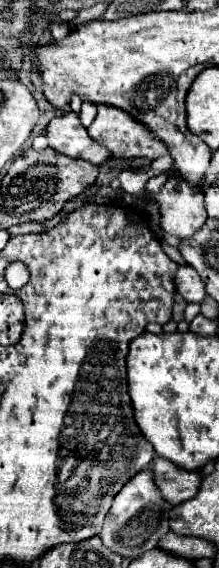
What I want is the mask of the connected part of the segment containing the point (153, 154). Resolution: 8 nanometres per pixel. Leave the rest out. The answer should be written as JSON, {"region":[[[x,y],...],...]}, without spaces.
{"region":[[[97,105],[97,117],[95,121],[87,127],[87,133],[93,141],[99,141],[103,147],[107,147],[109,151],[113,151],[113,157],[145,157],[145,159],[159,159],[169,155],[169,147],[165,147],[165,143],[153,141],[155,137],[151,135],[149,129],[145,129],[145,123],[139,123],[137,119],[133,119],[129,113],[125,113],[123,109],[117,109],[113,105]]]}

